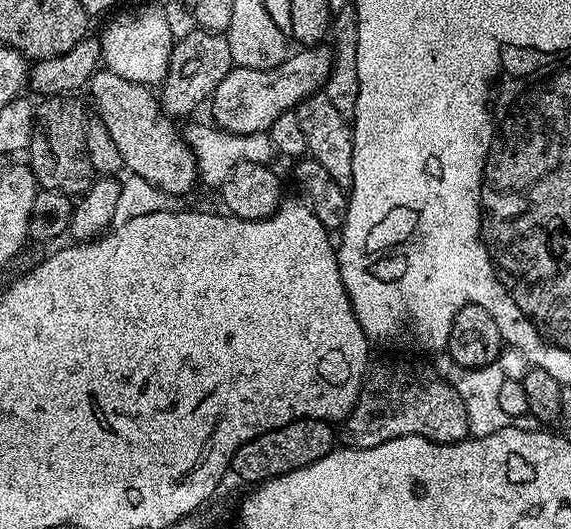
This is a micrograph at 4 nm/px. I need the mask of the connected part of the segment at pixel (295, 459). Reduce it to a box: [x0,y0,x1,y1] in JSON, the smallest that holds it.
[231,420,334,486]

